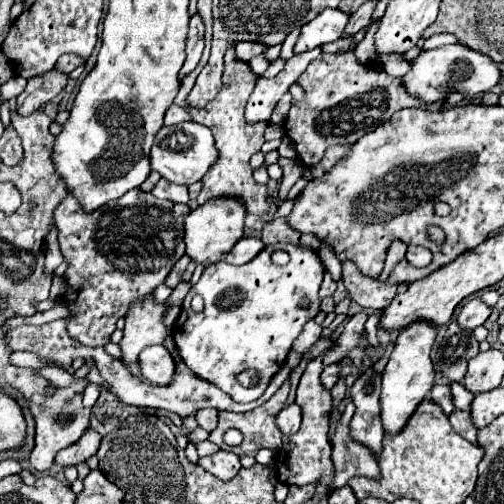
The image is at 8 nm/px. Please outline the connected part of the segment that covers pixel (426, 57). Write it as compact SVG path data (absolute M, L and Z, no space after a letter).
M455 44L455 46L441 46L437 50L421 50L421 54L415 60L411 60L411 68L401 78L401 84L405 86L409 96L415 96L425 104L433 104L439 100L445 102L447 94L451 92L475 98L479 94L489 92L499 80L501 72L493 60L489 60L481 52L465 48L463 44Z

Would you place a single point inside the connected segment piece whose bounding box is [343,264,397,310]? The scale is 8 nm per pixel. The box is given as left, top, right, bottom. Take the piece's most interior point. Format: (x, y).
(368, 293)

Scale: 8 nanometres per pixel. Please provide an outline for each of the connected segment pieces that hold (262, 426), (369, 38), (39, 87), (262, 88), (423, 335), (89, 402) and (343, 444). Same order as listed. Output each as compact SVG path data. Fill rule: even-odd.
M289 380L273 394L273 398L269 402L265 402L263 406L259 406L251 412L245 412L245 414L219 412L219 426L209 434L209 440L215 442L221 450L229 450L229 446L223 442L223 434L229 428L237 428L243 434L243 442L239 446L231 448L237 456L251 454L261 448L279 450L283 434L275 426L275 416L285 406L287 394L289 394ZM223 422L231 422L231 424L235 422L235 426L231 426L231 424L223 426Z
M379 22L369 28L367 36L363 38L363 42L359 42L359 46L353 50L355 58L359 60L359 64L375 64L377 58L379 58L379 56L375 56L375 44L373 44L373 34L375 34L377 26L379 26Z
M51 70L47 76L37 76L35 80L29 80L25 90L15 98L17 100L17 114L19 116L29 116L35 110L43 108L47 102L51 102L67 84L67 76Z
M321 48L309 50L305 54L295 54L291 60L285 62L285 68L275 78L259 78L255 84L255 90L251 92L245 108L245 120L247 124L257 122L269 122L271 112L279 98L289 90L291 84L297 82L297 78L305 72L311 60L315 60L321 54Z
M415 322L407 326L407 330L401 330L397 344L391 352L391 358L383 370L383 386L381 386L381 422L385 434L399 434L411 414L417 410L417 406L429 396L429 390L433 388L433 362L429 358L431 346L435 340L435 326L427 322Z
M90 383L83 394L83 404L87 408L92 408L100 396L99 388L96 384Z
M347 404L345 412L341 414L341 420L333 428L333 466L335 466L335 476L333 482L329 484L331 490L337 490L347 484L349 478L353 476L367 476L373 480L379 480L379 466L377 460L371 460L359 444L351 444L347 440L347 422L351 422L351 416L355 412L353 404Z

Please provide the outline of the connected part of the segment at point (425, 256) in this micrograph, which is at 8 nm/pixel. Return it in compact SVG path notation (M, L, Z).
M408 246L405 257L410 264L418 268L425 267L432 261L432 253L422 246Z

